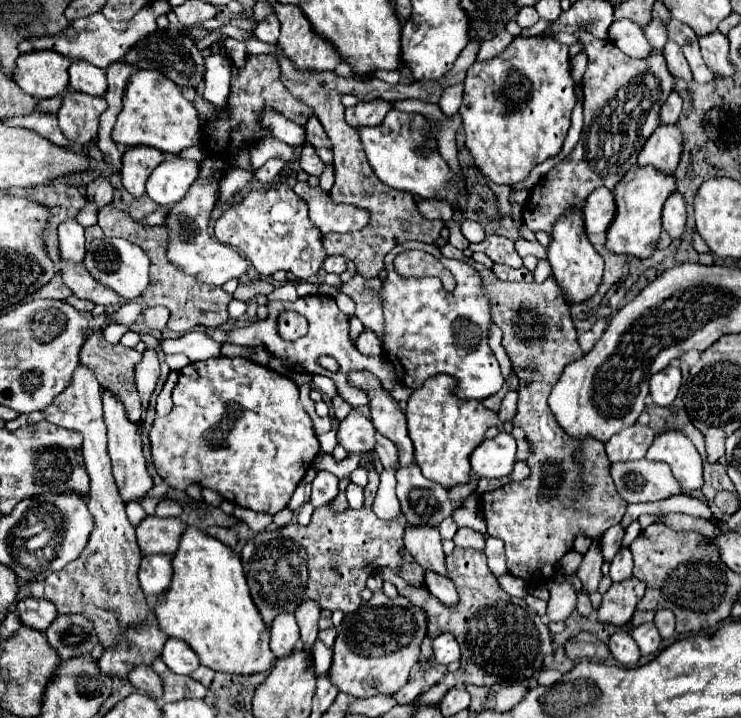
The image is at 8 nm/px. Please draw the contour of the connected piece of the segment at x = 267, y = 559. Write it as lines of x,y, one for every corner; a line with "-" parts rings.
364,454
360,465
368,468
368,486
364,488
364,506
360,510
332,512
328,506
316,508
308,526
292,522
288,526
266,530
248,540
242,548
240,560
246,572
246,580
266,626
282,612
294,612
304,600
320,602
324,610
342,610
344,614
354,612
360,604
360,592
366,588
366,578
382,566
390,566
400,578
412,586
426,586
422,566
416,562
404,562
400,550
404,548
404,526
406,516
398,520
378,520
370,504
374,492
378,492
380,476
376,472
372,457

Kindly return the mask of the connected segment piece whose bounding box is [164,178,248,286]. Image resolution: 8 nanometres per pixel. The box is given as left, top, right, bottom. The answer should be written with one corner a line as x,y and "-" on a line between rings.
222,178
196,180
188,190
186,198
182,198
178,204
166,210
166,220
164,220
164,226
168,230
168,240
166,240
168,260
178,270
194,276
204,284
214,284
214,286
222,286
230,278
238,278
248,268
248,260
242,258
234,248
220,244
218,240
212,240
208,236
208,222
220,196
220,180

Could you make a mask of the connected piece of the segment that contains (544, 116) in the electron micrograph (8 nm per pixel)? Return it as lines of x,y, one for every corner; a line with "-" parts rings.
516,36
502,54
476,62
464,80
464,102
460,106
466,148
476,168
494,184
524,182
534,166
562,150
574,104
568,46
554,38

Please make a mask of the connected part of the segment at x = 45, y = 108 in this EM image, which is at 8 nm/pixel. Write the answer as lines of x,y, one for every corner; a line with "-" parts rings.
56,96
56,98
46,98
46,100
40,100
40,104
38,104
38,108
36,108
36,110
56,114
56,112
58,112
58,108
60,108
60,104
62,104
62,96

